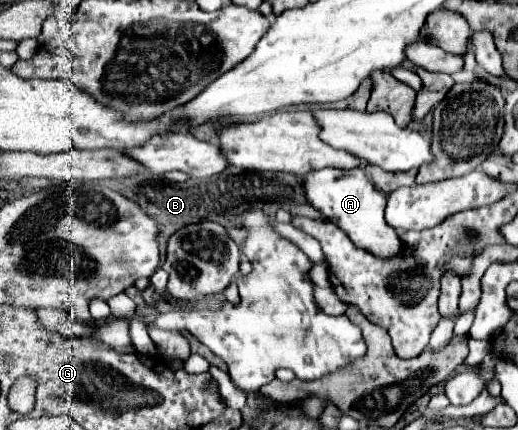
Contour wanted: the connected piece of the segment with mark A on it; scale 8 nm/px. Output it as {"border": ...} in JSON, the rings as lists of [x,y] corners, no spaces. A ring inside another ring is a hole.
{"border":[[[361,168],[349,172],[353,178],[343,178],[343,170],[317,170],[313,174],[303,176],[305,194],[311,206],[315,206],[323,216],[327,216],[331,222],[335,222],[353,242],[357,248],[369,250],[377,258],[393,258],[401,256],[405,252],[405,246],[401,246],[401,238],[397,230],[393,230],[383,216],[387,198],[371,184],[371,180],[365,176]]]}

